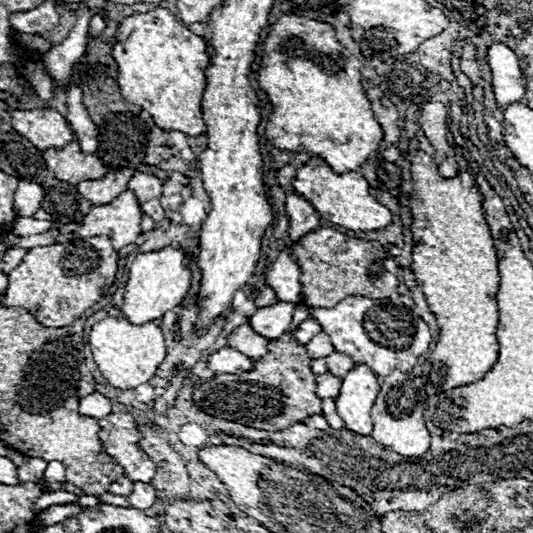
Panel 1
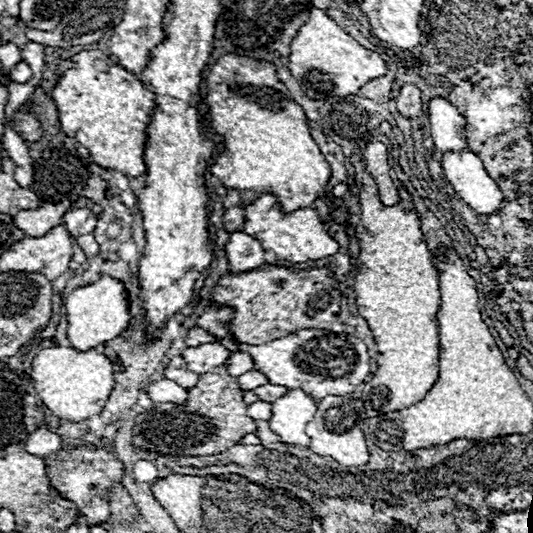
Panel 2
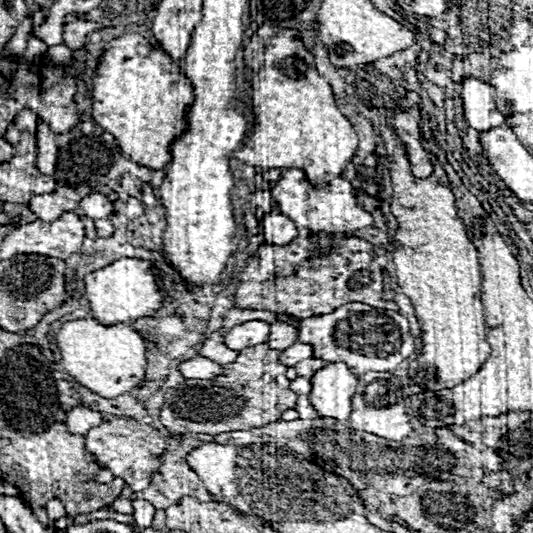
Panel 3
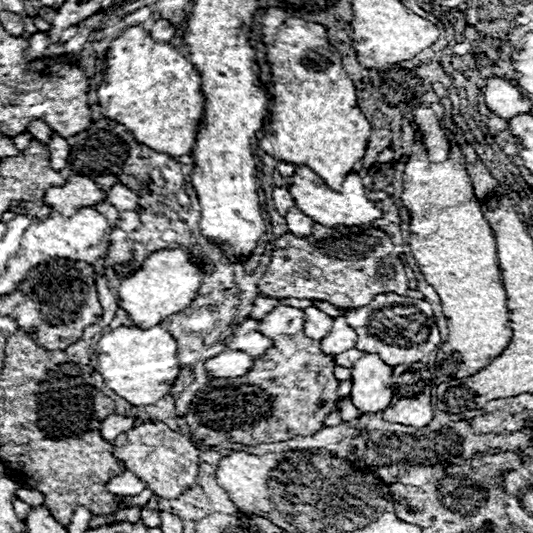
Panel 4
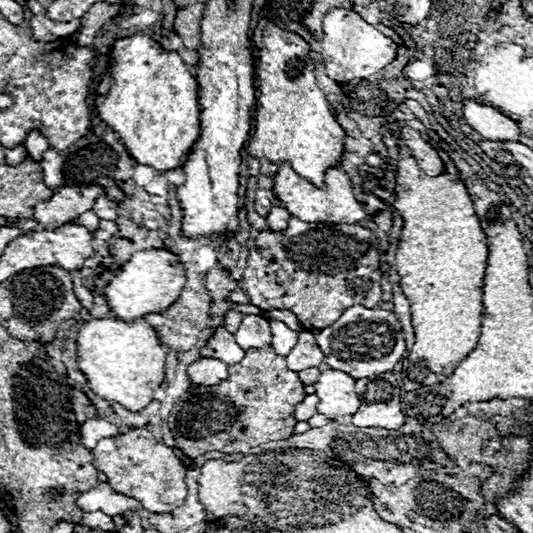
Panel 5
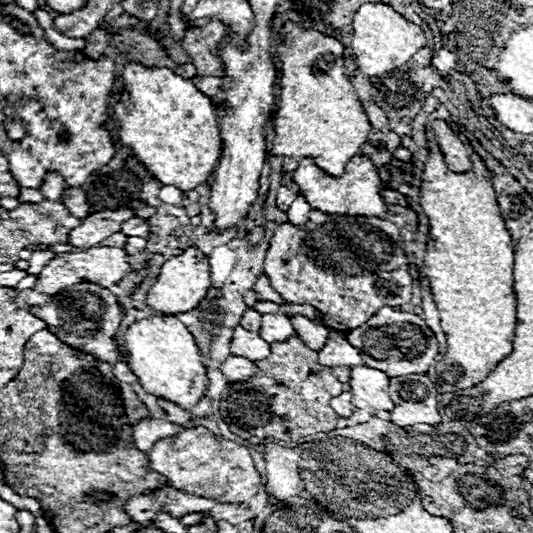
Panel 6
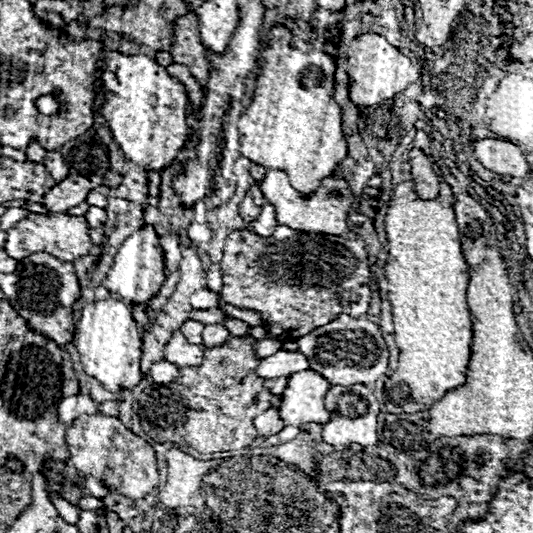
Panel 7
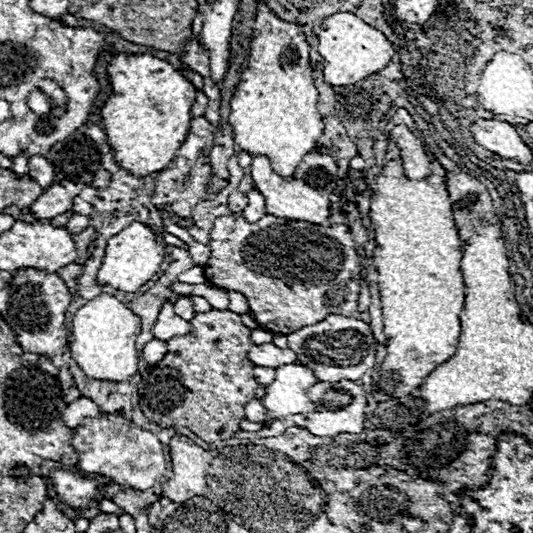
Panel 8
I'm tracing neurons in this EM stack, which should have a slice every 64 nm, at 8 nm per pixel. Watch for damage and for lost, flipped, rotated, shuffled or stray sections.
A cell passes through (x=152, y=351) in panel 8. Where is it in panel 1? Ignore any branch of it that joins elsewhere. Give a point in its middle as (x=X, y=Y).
(x=224, y=361)

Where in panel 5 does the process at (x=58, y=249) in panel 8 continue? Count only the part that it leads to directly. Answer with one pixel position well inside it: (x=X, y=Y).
(x=68, y=248)

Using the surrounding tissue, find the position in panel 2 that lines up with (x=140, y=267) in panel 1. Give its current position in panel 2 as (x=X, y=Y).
(x=77, y=298)

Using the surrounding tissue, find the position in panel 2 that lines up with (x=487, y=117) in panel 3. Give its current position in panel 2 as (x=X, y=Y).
(x=457, y=148)

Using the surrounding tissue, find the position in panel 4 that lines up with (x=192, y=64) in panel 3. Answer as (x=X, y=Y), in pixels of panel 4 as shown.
(x=191, y=40)

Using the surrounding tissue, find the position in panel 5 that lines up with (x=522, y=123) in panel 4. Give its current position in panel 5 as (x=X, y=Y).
(x=506, y=141)

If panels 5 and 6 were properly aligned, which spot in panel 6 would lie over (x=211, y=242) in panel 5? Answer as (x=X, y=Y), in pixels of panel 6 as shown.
(x=235, y=241)

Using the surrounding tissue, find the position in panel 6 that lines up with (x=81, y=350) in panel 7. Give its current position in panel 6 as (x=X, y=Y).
(x=139, y=370)

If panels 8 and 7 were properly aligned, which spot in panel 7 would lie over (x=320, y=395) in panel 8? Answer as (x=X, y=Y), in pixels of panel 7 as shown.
(x=333, y=399)

